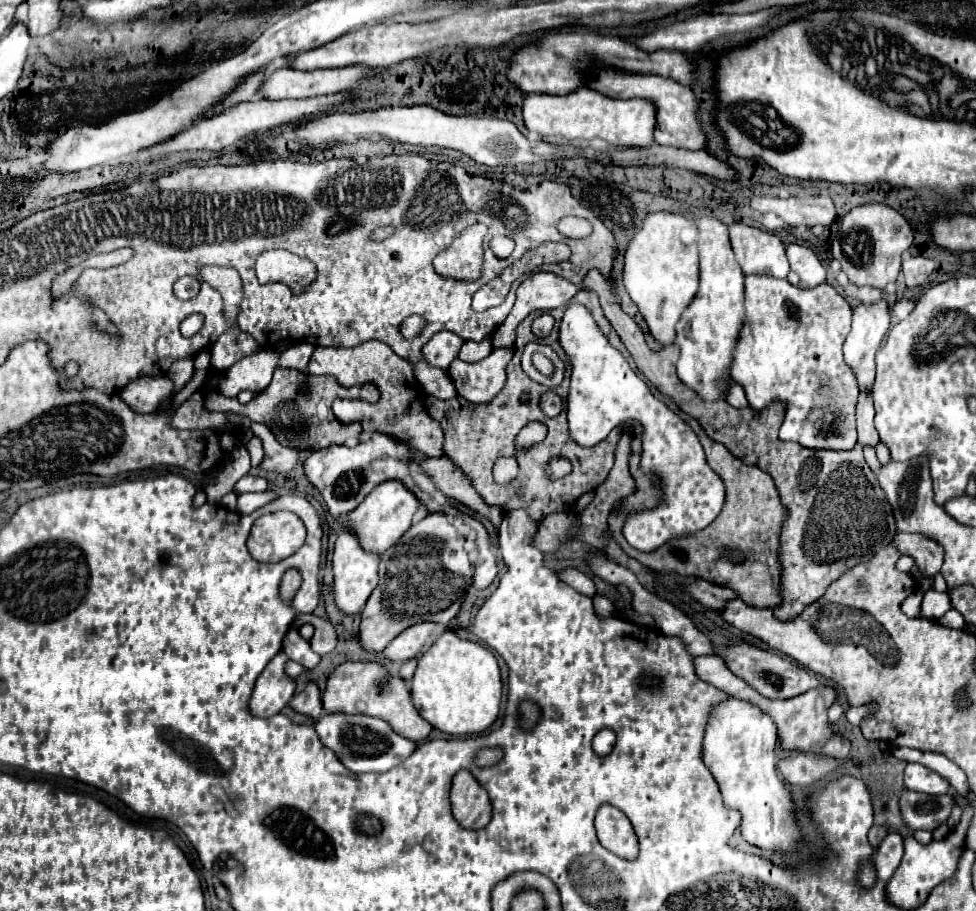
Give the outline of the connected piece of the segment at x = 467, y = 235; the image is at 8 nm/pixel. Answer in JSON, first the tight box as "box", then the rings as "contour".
{"box":[433,224,487,280],"contour":[[[475,224],[461,232],[451,248],[441,252],[433,260],[437,274],[455,280],[475,280],[483,270],[483,238],[487,234],[485,224]]]}

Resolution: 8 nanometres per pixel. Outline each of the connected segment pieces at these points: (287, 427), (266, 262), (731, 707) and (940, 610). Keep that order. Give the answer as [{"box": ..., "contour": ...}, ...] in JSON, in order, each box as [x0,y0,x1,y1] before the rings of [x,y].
[{"box":[203,368,379,450],"contour":[[[277,368],[271,384],[263,392],[255,394],[255,398],[249,404],[239,404],[237,398],[227,398],[219,392],[209,392],[205,396],[203,406],[209,412],[233,412],[233,414],[247,416],[251,422],[265,424],[273,432],[277,442],[281,442],[283,446],[291,446],[291,448],[299,448],[299,450],[301,448],[319,450],[319,448],[325,448],[329,444],[341,442],[341,440],[349,444],[353,438],[357,438],[361,434],[359,424],[341,424],[333,416],[331,404],[337,398],[377,402],[379,390],[371,384],[345,388],[333,376],[311,376],[311,374],[303,374],[299,370]]]},{"box":[255,250,317,294],"contour":[[[267,250],[257,258],[255,264],[257,278],[261,284],[273,282],[273,278],[283,278],[293,294],[301,294],[315,278],[317,268],[309,258],[301,258],[289,250]]]},{"box":[703,700,801,852],"contour":[[[727,700],[711,714],[703,742],[703,762],[721,786],[729,808],[741,812],[741,832],[749,844],[771,852],[793,852],[801,840],[793,818],[791,794],[775,768],[777,728],[767,712],[745,700]]]},{"box":[921,588,951,618],"contour":[[[929,588],[927,592],[923,592],[923,604],[921,604],[921,612],[925,618],[941,618],[947,610],[951,610],[951,598],[947,596],[947,592],[937,592],[935,588]]]}]

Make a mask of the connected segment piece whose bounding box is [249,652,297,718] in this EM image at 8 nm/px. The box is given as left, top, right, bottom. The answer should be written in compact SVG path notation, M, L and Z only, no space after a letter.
M279 652L257 678L249 700L251 714L259 718L271 718L283 710L283 704L291 700L297 684L285 674L285 662L287 654Z

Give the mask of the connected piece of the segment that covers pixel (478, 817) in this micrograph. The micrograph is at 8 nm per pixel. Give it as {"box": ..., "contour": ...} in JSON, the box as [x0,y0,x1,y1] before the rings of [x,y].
{"box":[451,770,491,830],"contour":[[[459,770],[451,782],[451,812],[467,830],[481,830],[491,820],[491,800],[487,790],[469,770]]]}

